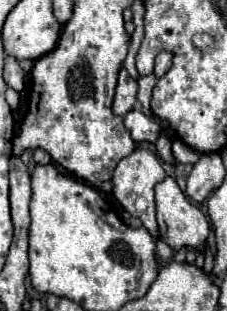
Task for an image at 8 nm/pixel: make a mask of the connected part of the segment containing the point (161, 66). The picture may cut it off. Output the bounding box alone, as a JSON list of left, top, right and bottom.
[155,50,173,78]

